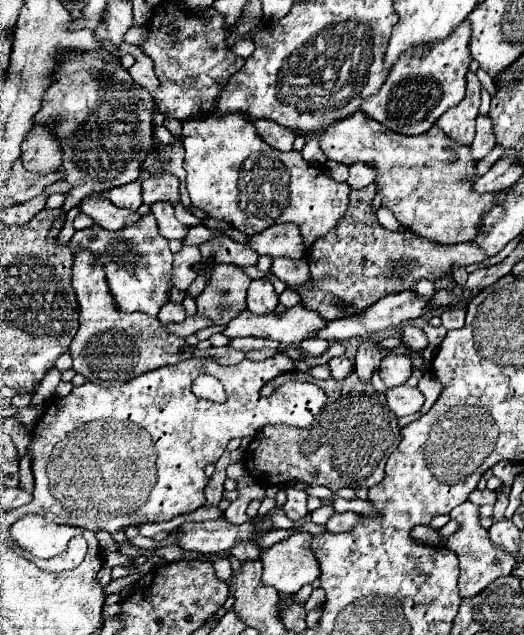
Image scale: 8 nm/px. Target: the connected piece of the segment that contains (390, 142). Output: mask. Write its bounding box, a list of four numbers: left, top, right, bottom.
[319,111,507,245]

